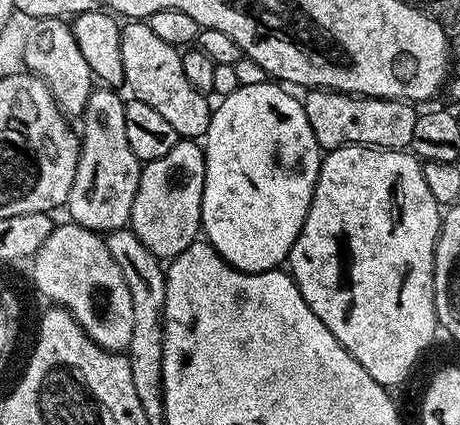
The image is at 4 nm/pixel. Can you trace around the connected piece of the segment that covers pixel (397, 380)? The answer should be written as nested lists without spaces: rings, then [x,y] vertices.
[[[343,146],[337,150],[327,151],[320,159],[320,171],[316,187],[312,193],[312,203],[306,212],[306,220],[298,232],[298,240],[294,240],[292,251],[288,254],[287,265],[290,273],[296,280],[296,286],[302,292],[306,304],[330,328],[330,332],[370,372],[370,376],[380,386],[393,388],[400,386],[408,378],[408,373],[416,366],[416,361],[424,354],[424,349],[432,342],[436,330],[438,334],[438,323],[436,320],[436,309],[434,308],[434,252],[436,251],[436,241],[440,235],[440,220],[442,217],[441,203],[430,196],[430,188],[433,183],[424,175],[425,167],[421,159],[408,150],[382,150],[374,146]]]

